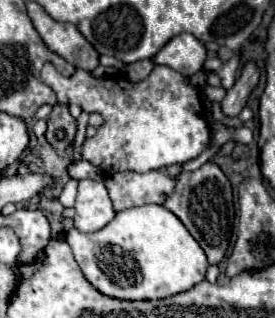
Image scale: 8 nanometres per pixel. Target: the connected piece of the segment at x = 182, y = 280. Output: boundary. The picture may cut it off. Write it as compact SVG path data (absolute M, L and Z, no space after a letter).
M140 205L120 211L106 227L94 233L70 229L68 243L92 287L122 301L166 299L190 291L204 281L208 267L202 247L164 205Z

